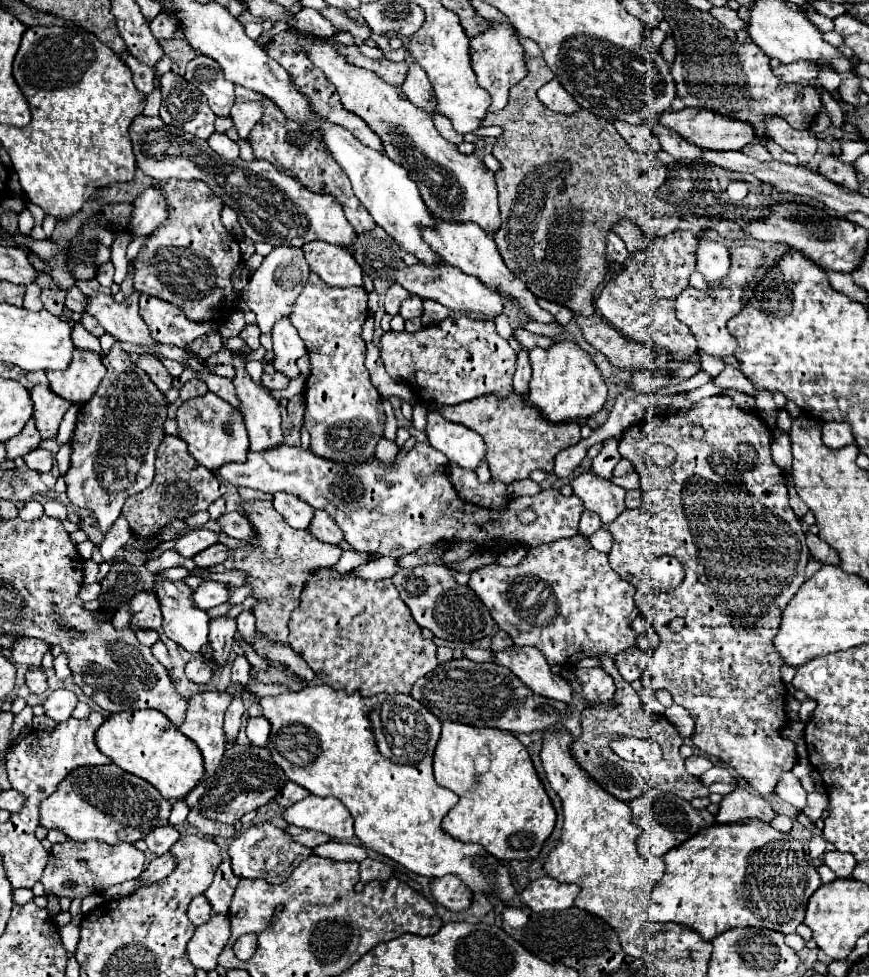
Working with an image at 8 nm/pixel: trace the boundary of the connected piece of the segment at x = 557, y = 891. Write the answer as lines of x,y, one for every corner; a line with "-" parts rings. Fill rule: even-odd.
544,876
544,878
538,878
538,880
530,882
522,890
520,900
532,912
566,910
566,908
572,906
578,892
580,892
580,888
576,884
558,884
554,878

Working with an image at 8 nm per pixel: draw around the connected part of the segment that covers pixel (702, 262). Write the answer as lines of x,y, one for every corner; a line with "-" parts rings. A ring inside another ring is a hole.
700,238
696,250
696,270
706,276
706,282
708,284
718,282
728,274
728,268
730,268
728,248
710,238

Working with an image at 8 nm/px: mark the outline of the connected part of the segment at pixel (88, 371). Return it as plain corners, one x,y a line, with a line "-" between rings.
80,348
74,350
74,358
70,360
70,366
64,372
46,372
50,388
58,396
80,404
86,404
92,398
104,374
106,368
102,364
100,354

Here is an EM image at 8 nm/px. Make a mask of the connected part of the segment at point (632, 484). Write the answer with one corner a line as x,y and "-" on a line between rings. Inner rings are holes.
634,470
634,472
630,472
630,474
626,474
626,476
622,476
622,478
612,478
612,482
614,482
616,486
624,488
624,490
640,488
640,476
638,476
638,472
636,472
636,470

